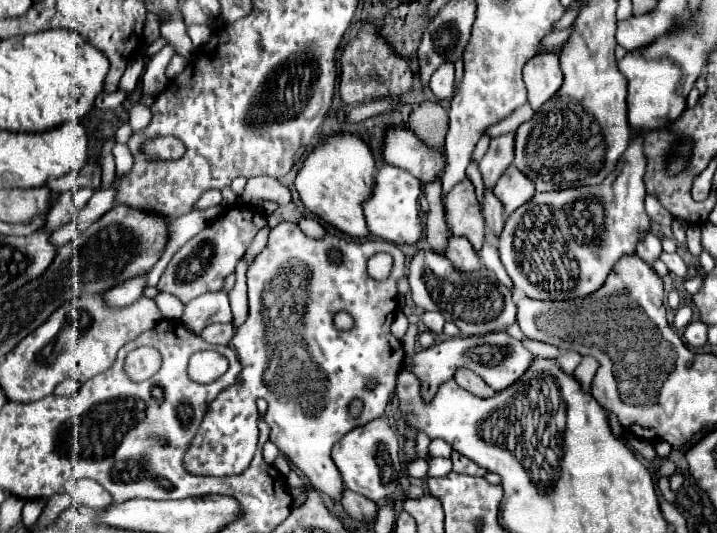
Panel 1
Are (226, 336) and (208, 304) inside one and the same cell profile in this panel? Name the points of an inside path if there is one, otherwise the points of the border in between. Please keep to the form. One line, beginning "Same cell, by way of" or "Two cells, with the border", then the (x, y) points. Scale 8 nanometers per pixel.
Two cells, with the border (199, 335), (199, 333), (201, 333), (201, 331), (210, 324), (232, 323)

